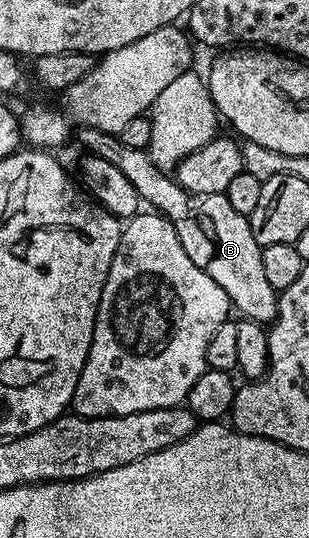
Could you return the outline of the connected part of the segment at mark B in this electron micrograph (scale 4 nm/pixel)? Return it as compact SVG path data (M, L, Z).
M92 126L82 127L78 131L79 142L90 153L109 160L109 164L117 164L121 172L137 188L140 199L147 202L152 211L158 212L167 218L175 226L177 236L181 240L181 248L185 248L185 256L201 268L221 288L225 288L227 297L231 299L232 307L240 310L242 317L249 322L270 324L274 322L279 307L279 294L269 284L261 264L261 252L263 247L257 244L253 236L251 219L248 215L237 212L233 204L229 204L226 194L209 194L198 199L196 206L191 206L192 199L187 191L179 187L170 173L159 170L146 150L137 148L125 148L125 144L119 142L118 137L101 132Z

